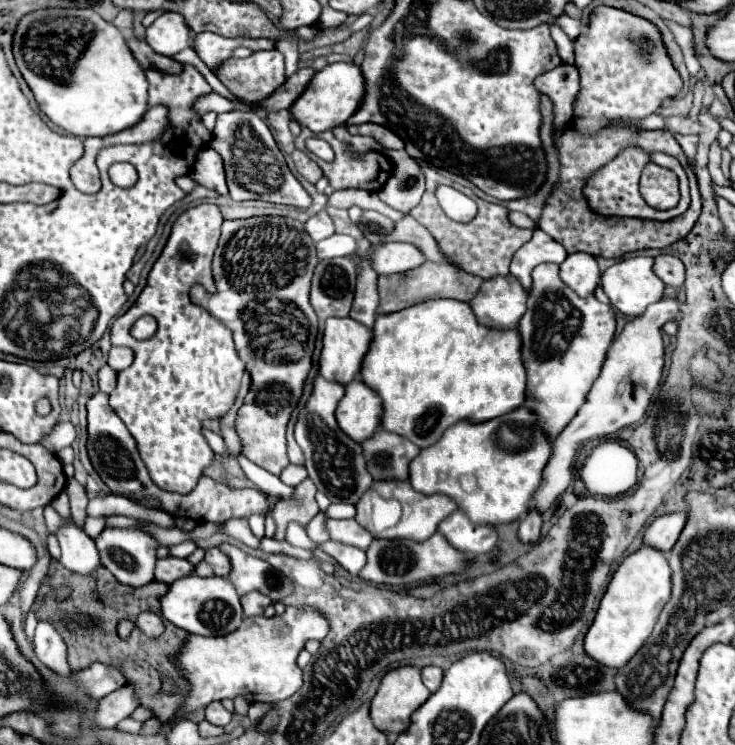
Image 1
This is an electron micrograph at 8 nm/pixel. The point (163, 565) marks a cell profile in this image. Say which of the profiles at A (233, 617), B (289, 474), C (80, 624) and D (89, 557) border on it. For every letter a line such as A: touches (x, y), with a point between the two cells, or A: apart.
A: touches (181, 577)
B: apart
C: touches (162, 581)
D: apart

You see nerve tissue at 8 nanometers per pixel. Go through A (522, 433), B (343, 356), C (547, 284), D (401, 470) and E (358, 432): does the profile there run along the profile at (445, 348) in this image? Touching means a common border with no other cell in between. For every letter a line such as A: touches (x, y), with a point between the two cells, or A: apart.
A: touches (473, 422)
B: touches (367, 351)
C: touches (523, 364)
D: touches (403, 436)
E: touches (378, 395)

